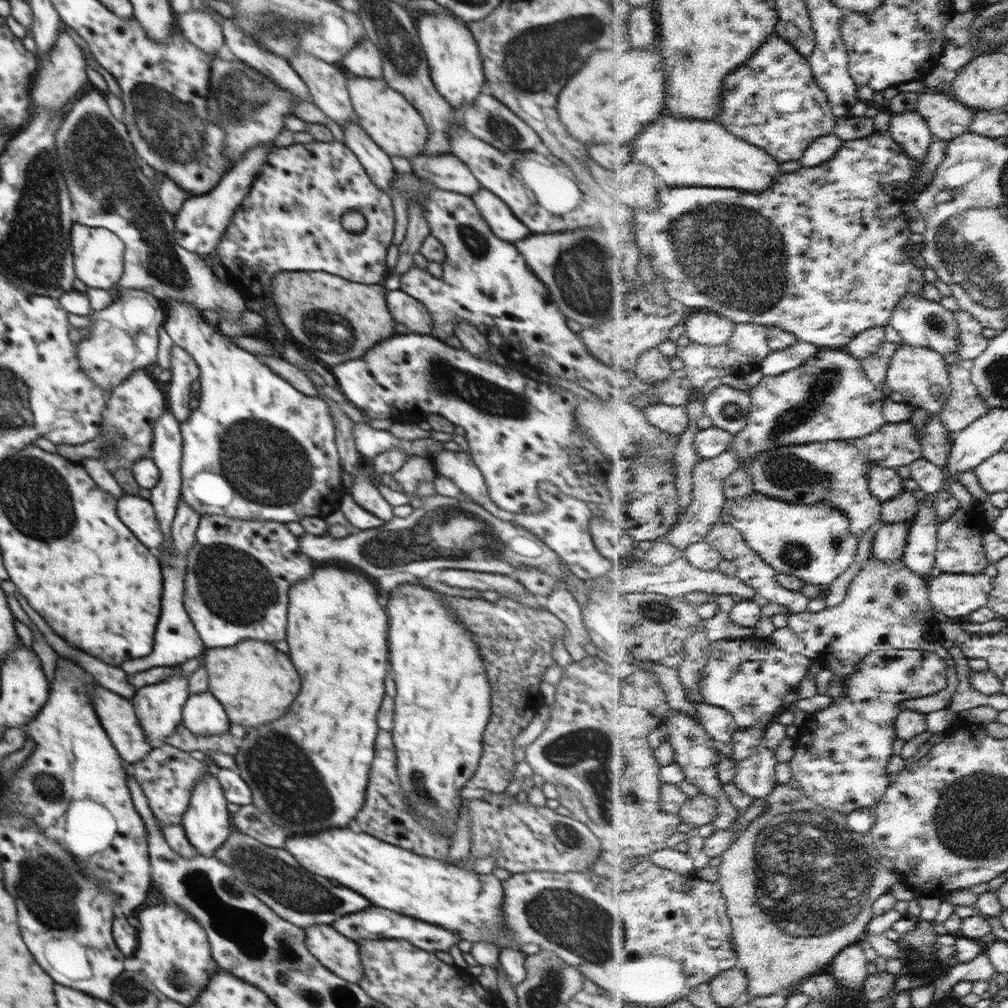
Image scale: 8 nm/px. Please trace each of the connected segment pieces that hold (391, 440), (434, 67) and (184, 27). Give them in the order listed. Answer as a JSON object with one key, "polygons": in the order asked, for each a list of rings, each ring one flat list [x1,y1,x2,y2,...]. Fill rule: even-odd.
{"polygons":[[[353,422,353,437,361,455,375,457,393,448,404,448,410,456,409,444,388,430,376,430,370,424]],[[426,12,418,19,416,28,433,85,450,103,450,106,460,113,461,108,470,106,480,93,487,90,485,71,477,41,464,21,446,13]],[[190,11,179,15,177,28,200,50,207,53,218,51,224,42,224,33,220,24,204,11]]]}

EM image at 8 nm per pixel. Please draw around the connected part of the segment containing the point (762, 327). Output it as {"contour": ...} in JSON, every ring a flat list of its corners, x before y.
{"contour":[[734,323,732,335,733,338,730,338,723,348,692,343,680,350,680,357,685,364,684,370,688,372,696,390,708,386,712,378,724,378,724,375,744,377,752,372,763,371,765,362,773,352,770,343,770,327,765,324]]}

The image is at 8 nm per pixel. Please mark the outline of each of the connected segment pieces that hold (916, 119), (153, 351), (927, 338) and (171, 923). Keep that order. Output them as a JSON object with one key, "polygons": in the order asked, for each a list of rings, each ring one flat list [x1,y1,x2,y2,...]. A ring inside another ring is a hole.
{"polygons":[[[917,110,892,115,890,131,900,146,918,160,930,154,936,140,928,121]],[[124,289,113,304,89,314,89,339,77,343,76,357,91,381,105,391,113,389,131,374,155,365,158,353,158,330,167,317,162,300,147,291]],[[908,296,900,302,895,310,890,324,897,329,906,345,923,346,930,350,939,351,950,363,959,365,962,362,960,355,960,323,955,312,948,310,940,302,932,302,924,296]],[[168,899,144,908,136,918,140,928,138,948,133,956,142,962,141,971,154,983,152,989,163,998,190,1006,216,972,217,964,212,958,206,931,188,911]]]}

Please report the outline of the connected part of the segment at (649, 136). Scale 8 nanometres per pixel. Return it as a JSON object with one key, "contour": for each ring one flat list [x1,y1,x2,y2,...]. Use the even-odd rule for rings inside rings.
{"contour":[[665,113,664,120,648,126,632,142,633,160,652,166,664,185,702,186,755,190,772,188,781,174,782,163,765,148,756,146,715,120,676,118]]}

